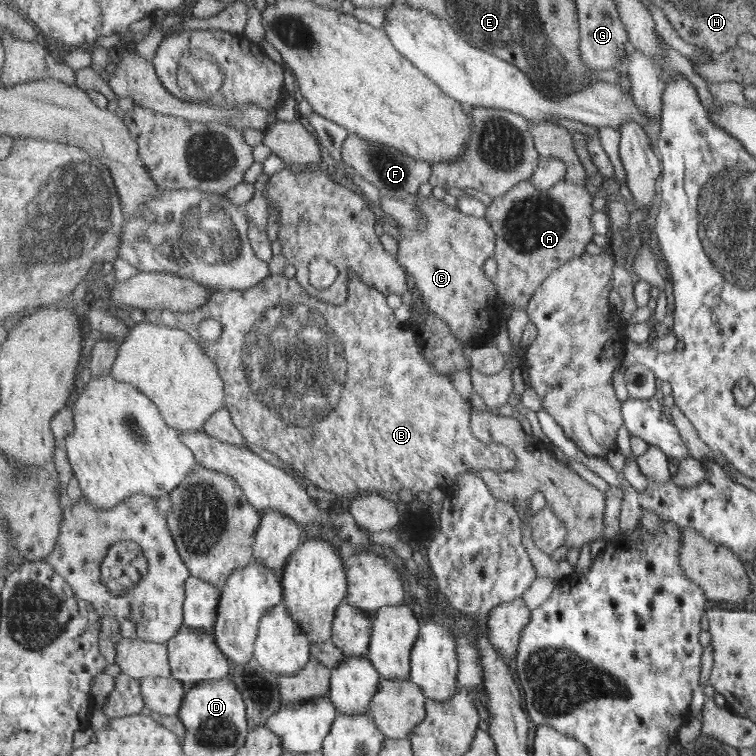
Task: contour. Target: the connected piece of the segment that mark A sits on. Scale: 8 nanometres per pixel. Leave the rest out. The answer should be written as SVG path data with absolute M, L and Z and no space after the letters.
M530 180L524 181L503 196L494 197L485 217L496 230L496 253L493 258L498 266L494 280L502 300L511 304L515 310L527 311L533 295L555 269L585 254L585 248L595 234L591 224L593 212L593 196L587 188L565 180L559 181L549 190L539 190Z

